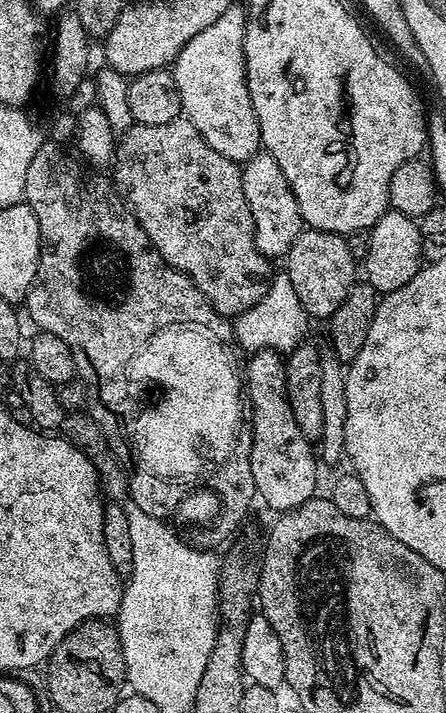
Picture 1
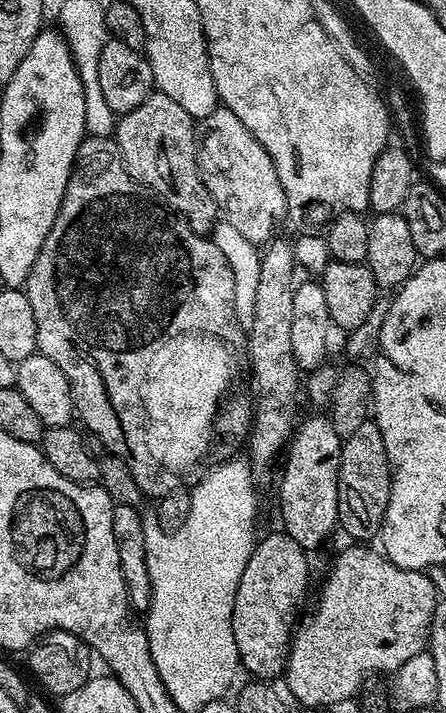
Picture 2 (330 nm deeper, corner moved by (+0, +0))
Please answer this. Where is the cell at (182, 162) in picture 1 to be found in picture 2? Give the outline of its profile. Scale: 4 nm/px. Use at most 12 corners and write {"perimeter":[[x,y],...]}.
{"perimeter":[[153,91],[119,117],[126,170],[194,231],[218,209],[196,161],[198,128]]}

